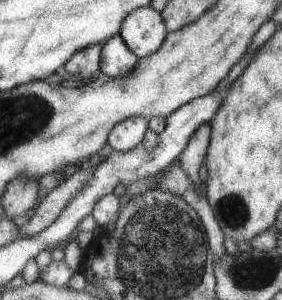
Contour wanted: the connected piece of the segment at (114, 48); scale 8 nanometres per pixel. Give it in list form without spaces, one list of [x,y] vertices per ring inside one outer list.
[[[116,35],[104,43],[100,54],[100,73],[110,78],[126,76],[138,64],[136,56],[126,48],[121,38]]]

